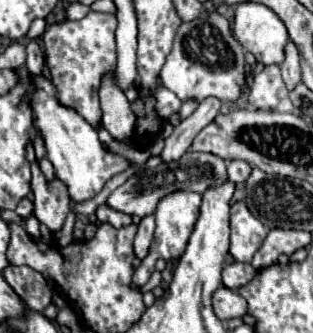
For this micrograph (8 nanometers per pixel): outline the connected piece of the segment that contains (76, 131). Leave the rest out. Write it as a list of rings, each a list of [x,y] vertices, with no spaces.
[[[28,75],[26,83],[28,83],[28,93],[24,95],[24,101],[30,105],[34,115],[32,127],[36,129],[38,137],[42,137],[46,147],[46,157],[54,165],[56,177],[66,185],[72,201],[80,203],[94,197],[96,193],[100,193],[100,189],[106,185],[110,177],[128,169],[130,163],[124,157],[112,155],[110,151],[104,149],[104,145],[98,139],[98,131],[90,123],[86,123],[74,109],[58,101],[56,87],[48,77]]]

